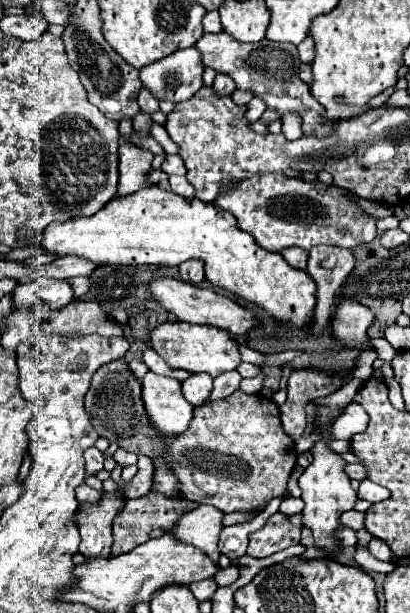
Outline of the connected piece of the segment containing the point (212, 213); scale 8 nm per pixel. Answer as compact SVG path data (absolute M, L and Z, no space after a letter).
M146 187L126 197L114 197L104 205L98 213L84 217L76 215L68 221L54 221L42 233L44 237L44 251L52 255L74 255L92 261L94 265L166 265L176 267L186 259L200 259L204 261L206 279L214 287L222 287L266 311L276 321L276 331L284 327L306 327L314 307L316 307L316 281L300 269L290 267L280 253L270 253L254 243L250 233L240 231L236 225L236 217L218 209L212 203L204 203L200 199L186 199L172 191L164 191L160 187Z

